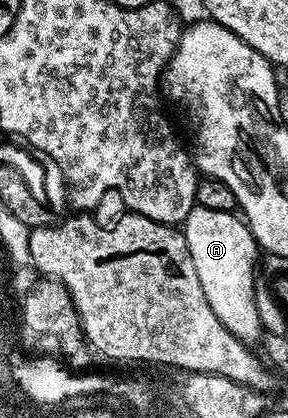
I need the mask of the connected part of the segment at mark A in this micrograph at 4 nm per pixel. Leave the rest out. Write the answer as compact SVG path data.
M192 208L190 214L186 214L182 231L186 238L186 246L190 250L190 258L194 262L194 270L198 270L198 282L202 282L202 294L206 294L206 302L210 302L210 310L214 310L214 314L218 314L218 322L222 322L222 326L226 326L226 330L230 330L230 334L234 334L234 338L238 338L242 343L252 346L261 339L262 325L260 322L260 311L256 305L258 289L256 289L256 270L258 274L258 262L256 266L256 252L258 253L258 245L256 239L252 237L252 230L247 223L236 212L223 212L222 210L206 210L205 208Z

